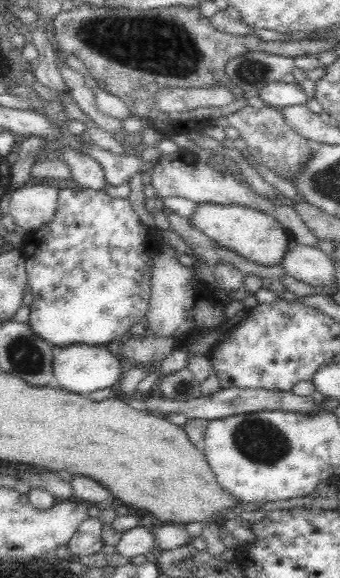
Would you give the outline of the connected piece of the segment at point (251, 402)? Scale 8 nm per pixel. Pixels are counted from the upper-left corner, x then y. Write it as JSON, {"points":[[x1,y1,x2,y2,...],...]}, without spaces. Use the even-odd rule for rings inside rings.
{"points":[[220,388,211,395,195,397,188,401,175,401,149,397,147,399,147,411,157,415,168,413,181,413,188,419,219,419,241,413,253,413,265,411,293,411,295,413,315,413,319,405,314,405,309,397,300,397,290,391,255,389,255,388]]}

